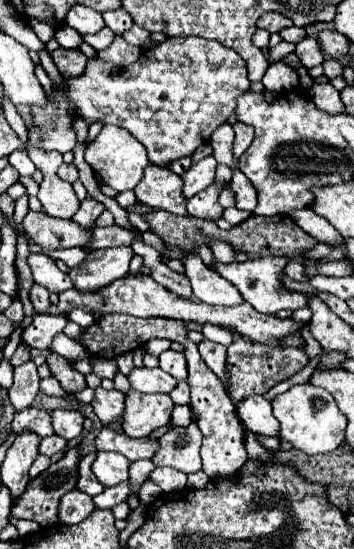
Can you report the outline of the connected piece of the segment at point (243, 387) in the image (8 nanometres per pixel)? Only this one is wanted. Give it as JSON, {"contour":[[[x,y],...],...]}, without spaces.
{"contour":[[[242,339],[242,341],[234,341],[228,347],[228,359],[226,361],[228,361],[228,373],[230,373],[228,395],[232,397],[234,403],[238,403],[250,395],[264,395],[276,383],[298,373],[308,363],[308,355],[302,349],[288,349],[288,347],[272,349],[272,347],[250,343],[250,341]]]}

